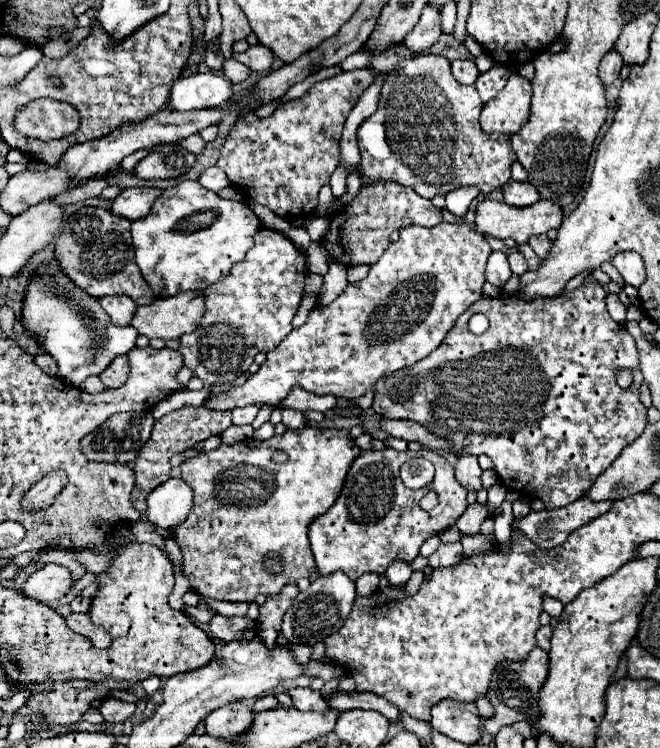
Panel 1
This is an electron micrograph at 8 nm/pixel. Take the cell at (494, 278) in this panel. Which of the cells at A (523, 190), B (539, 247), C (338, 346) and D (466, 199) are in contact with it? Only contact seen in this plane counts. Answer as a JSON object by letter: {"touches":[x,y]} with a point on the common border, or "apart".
{"A":"apart","B":"apart","C":{"touches":[485,266]},"D":"apart"}

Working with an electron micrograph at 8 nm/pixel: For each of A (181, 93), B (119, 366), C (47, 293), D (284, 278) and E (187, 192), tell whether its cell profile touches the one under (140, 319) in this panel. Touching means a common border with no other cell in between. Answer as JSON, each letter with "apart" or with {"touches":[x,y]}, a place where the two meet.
{"A":"apart","B":"apart","C":{"touches":[135,329]},"D":{"touches":[201,318]},"E":{"touches":[179,292]}}

